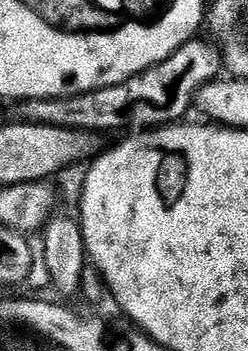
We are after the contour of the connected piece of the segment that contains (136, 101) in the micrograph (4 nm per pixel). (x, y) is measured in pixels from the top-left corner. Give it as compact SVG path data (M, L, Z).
M193 40L178 48L166 60L146 68L140 74L122 80L122 84L107 86L101 90L91 90L85 94L69 94L66 98L30 98L23 103L23 121L36 122L39 126L61 126L75 130L91 130L105 132L104 130L128 130L143 132L157 126L171 126L179 123L193 109L196 93L208 82L215 82L222 74L222 59L220 47L211 41L200 42Z

